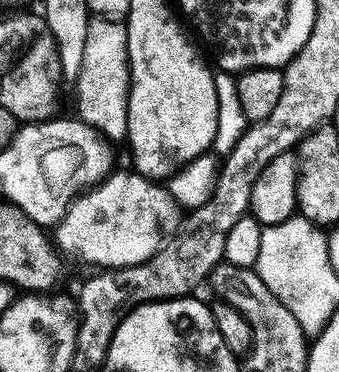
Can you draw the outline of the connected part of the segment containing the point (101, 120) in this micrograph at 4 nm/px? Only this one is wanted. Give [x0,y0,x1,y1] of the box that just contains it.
[76,18,130,141]

